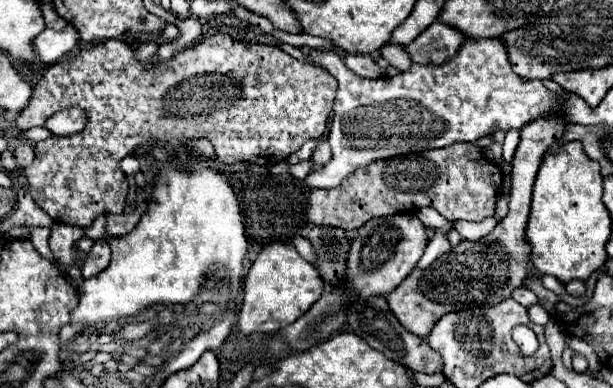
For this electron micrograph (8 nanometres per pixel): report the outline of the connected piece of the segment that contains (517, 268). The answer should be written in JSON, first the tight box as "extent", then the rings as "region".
{"extent":[386,117,564,337],"region":[[[544,117],[534,123],[528,123],[522,129],[520,145],[512,161],[512,191],[508,203],[510,211],[490,235],[486,235],[482,241],[462,241],[450,253],[438,257],[424,271],[414,269],[412,275],[408,275],[408,279],[404,279],[400,287],[396,287],[396,291],[386,295],[390,311],[396,315],[396,319],[402,323],[406,331],[412,331],[420,337],[428,337],[428,333],[442,315],[476,305],[500,303],[502,299],[510,297],[514,289],[522,287],[530,255],[530,247],[524,241],[524,231],[530,213],[534,179],[540,169],[544,153],[550,145],[554,145],[560,139],[560,135],[564,133],[564,125],[564,119]]]}

